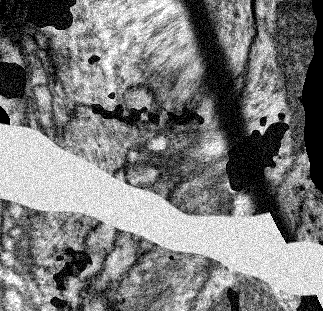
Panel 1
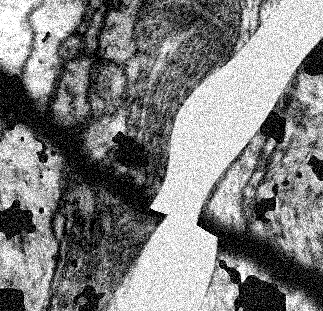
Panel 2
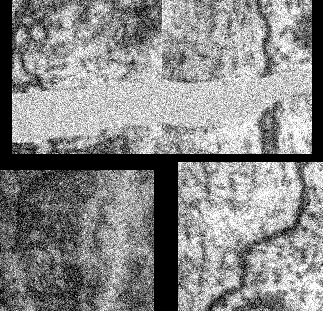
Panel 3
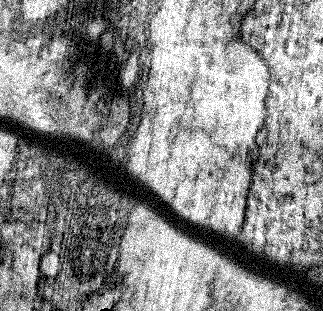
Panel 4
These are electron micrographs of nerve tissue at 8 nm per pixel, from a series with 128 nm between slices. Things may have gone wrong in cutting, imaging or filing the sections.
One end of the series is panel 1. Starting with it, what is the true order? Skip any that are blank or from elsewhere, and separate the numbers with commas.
1, 3, 4, 2

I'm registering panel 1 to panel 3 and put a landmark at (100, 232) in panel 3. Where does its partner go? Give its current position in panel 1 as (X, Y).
(127, 167)

